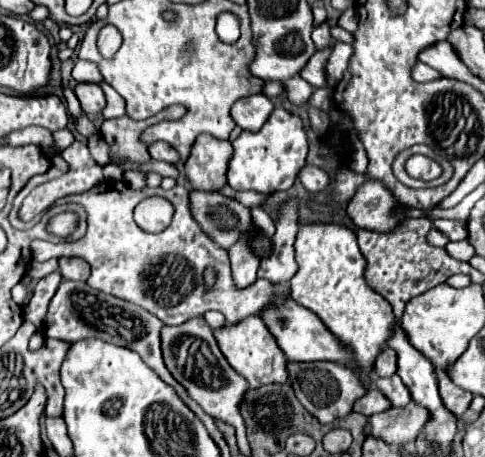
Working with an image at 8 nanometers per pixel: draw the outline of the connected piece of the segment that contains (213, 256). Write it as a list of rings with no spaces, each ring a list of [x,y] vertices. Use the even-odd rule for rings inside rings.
[[[106,179],[88,193],[66,197],[64,203],[80,203],[86,207],[86,235],[70,243],[50,243],[34,239],[34,261],[42,263],[52,257],[82,257],[92,265],[92,275],[88,277],[90,287],[112,293],[116,297],[124,297],[144,307],[150,313],[156,313],[166,325],[182,325],[194,317],[202,317],[210,309],[220,311],[226,317],[228,325],[236,325],[248,315],[260,315],[270,305],[278,305],[280,301],[290,297],[288,285],[278,285],[268,279],[256,279],[246,289],[238,289],[234,285],[226,249],[220,249],[194,221],[190,213],[190,191],[182,185],[176,185],[170,191],[164,191],[160,187],[136,191],[130,185],[124,185],[124,181]],[[152,195],[164,197],[174,205],[172,223],[164,229],[164,233],[158,235],[142,231],[132,219],[134,207],[142,199]],[[208,265],[216,267],[220,277],[212,293],[204,289],[204,269]]]

